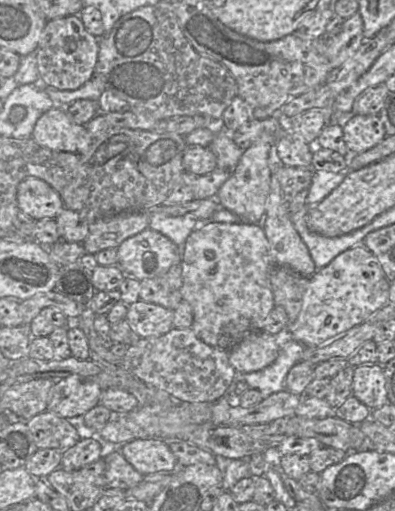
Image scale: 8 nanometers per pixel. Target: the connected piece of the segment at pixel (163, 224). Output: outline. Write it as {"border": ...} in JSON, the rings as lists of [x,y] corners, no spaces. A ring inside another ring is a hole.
{"border":[[[156,213],[150,216],[148,228],[163,234],[176,245],[181,246],[197,224],[198,219],[195,217],[171,217]]]}

